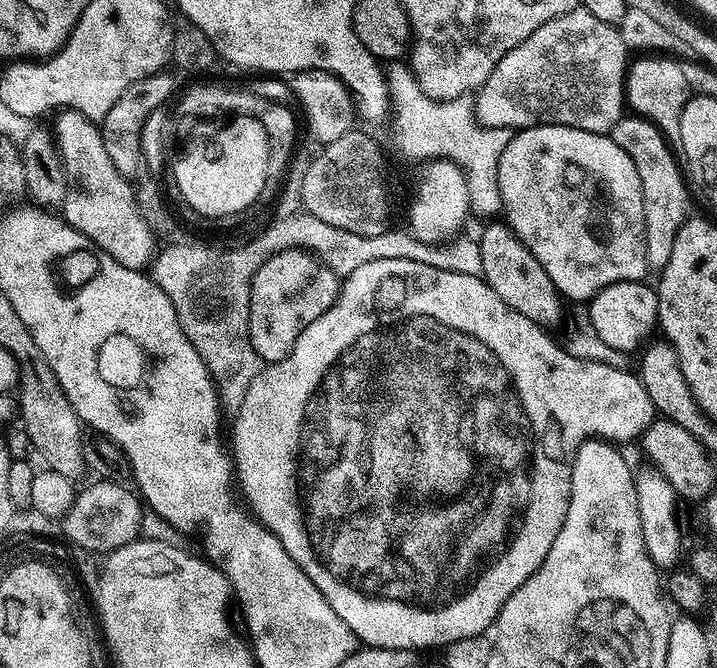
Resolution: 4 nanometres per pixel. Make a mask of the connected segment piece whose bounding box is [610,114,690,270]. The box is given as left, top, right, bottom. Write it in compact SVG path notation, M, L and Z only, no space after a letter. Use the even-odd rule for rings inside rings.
M635 114L625 115L613 126L610 135L614 142L618 142L618 146L622 146L622 150L626 150L626 154L630 154L642 178L646 254L649 265L659 270L666 266L666 262L670 262L670 254L674 250L674 238L678 238L678 230L690 216L688 212L689 185L686 183L685 173L678 160L678 165L676 165L676 160L672 157L673 149L665 140L664 135L650 121Z

